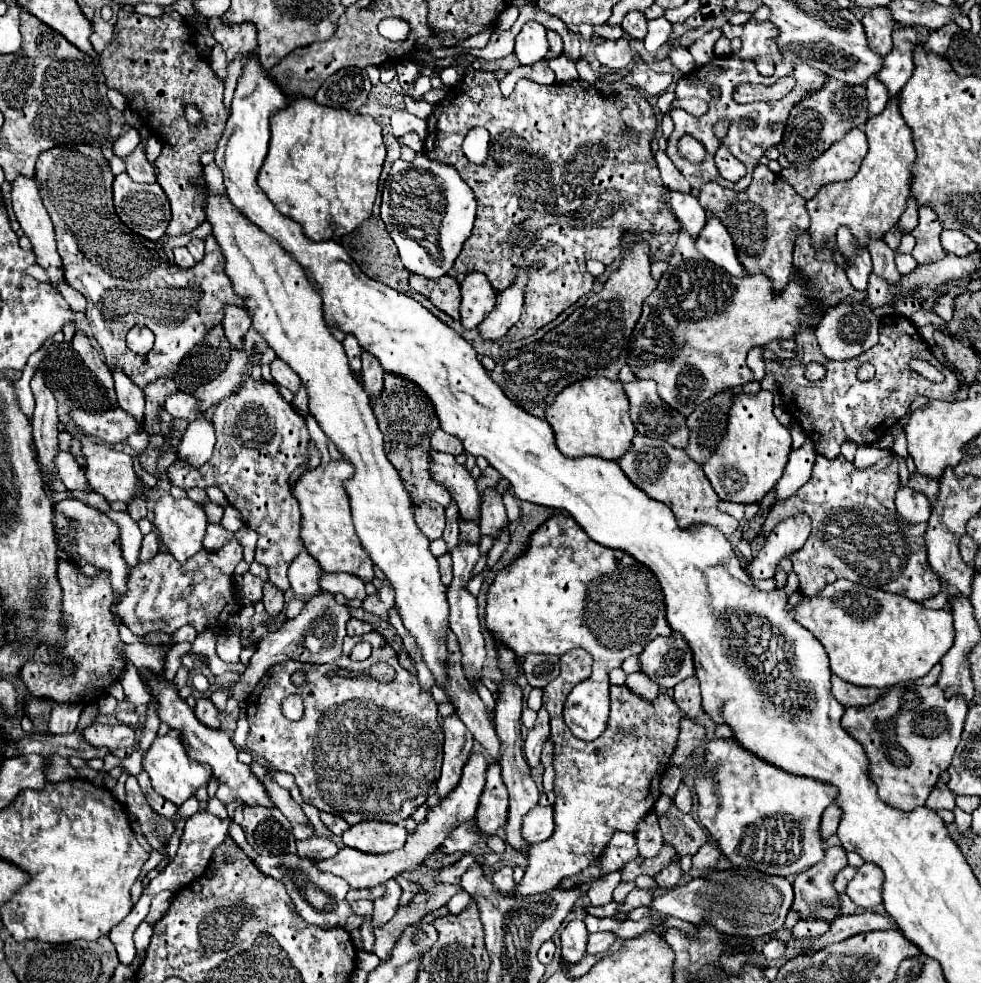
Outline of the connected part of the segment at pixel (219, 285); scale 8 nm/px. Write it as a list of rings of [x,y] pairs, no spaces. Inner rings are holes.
[[[65,145],[53,147],[39,155],[35,179],[39,185],[39,195],[43,199],[45,209],[55,227],[57,235],[57,251],[61,255],[65,267],[65,281],[73,289],[77,289],[87,299],[87,321],[91,325],[93,337],[99,341],[105,353],[105,363],[113,369],[119,367],[129,375],[137,387],[145,387],[147,383],[159,377],[173,377],[181,359],[205,337],[207,329],[223,319],[225,303],[243,305],[241,299],[235,295],[229,277],[223,271],[223,255],[217,247],[213,235],[205,237],[205,257],[191,269],[169,267],[165,261],[165,253],[153,243],[147,241],[133,231],[129,231],[117,217],[113,207],[113,173],[109,163],[105,161],[101,149],[89,145]],[[133,325],[145,325],[155,333],[155,347],[147,355],[135,355],[127,343],[125,335]]]

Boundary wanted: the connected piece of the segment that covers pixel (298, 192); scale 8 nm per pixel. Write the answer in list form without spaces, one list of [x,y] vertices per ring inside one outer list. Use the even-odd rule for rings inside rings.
[[[299,97],[271,117],[271,141],[257,183],[263,193],[275,203],[279,213],[285,213],[303,227],[305,237],[313,241],[331,239],[351,233],[359,223],[371,217],[377,197],[377,183],[385,161],[385,145],[381,125],[369,115],[331,109],[313,99]]]

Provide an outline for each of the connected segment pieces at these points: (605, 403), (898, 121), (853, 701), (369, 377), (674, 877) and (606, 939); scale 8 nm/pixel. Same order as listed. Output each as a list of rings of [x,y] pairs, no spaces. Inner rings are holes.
[[[589,377],[565,387],[551,407],[545,413],[545,421],[549,421],[557,449],[567,457],[601,457],[609,461],[617,461],[631,447],[631,439],[635,437],[633,421],[629,419],[629,399],[619,381],[611,381],[605,377]]]
[[[897,97],[889,99],[885,111],[865,123],[869,151],[857,175],[851,181],[823,187],[811,201],[807,201],[807,211],[811,217],[811,225],[807,231],[811,237],[811,245],[815,249],[833,249],[833,261],[839,263],[839,267],[847,267],[847,257],[839,251],[835,241],[839,227],[847,227],[857,245],[867,247],[869,235],[873,235],[873,239],[883,239],[885,233],[897,225],[901,213],[905,211],[911,185],[909,167],[913,167],[915,147],[911,141],[911,129],[903,121],[897,101]]]
[[[837,675],[831,677],[831,693],[833,697],[845,705],[845,707],[867,707],[867,705],[873,705],[879,695],[885,695],[885,691],[877,691],[873,687],[857,687],[857,685],[851,685],[851,683],[845,683],[843,679],[837,679]]]
[[[363,353],[363,367],[361,367],[361,379],[363,379],[363,389],[371,399],[377,399],[383,391],[383,369],[379,361],[367,353]]]
[[[675,857],[675,859],[673,859],[673,863],[671,863],[669,867],[665,867],[663,871],[659,871],[659,873],[657,873],[657,877],[655,877],[655,881],[657,881],[657,887],[659,887],[659,889],[671,889],[671,887],[675,887],[675,885],[679,883],[679,879],[681,879],[679,857]]]
[[[611,931],[589,934],[587,939],[587,955],[601,953],[611,947],[611,943],[617,939],[617,935]]]

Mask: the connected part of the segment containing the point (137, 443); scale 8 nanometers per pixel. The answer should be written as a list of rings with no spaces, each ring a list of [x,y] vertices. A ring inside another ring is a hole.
[[[141,429],[137,435],[129,435],[129,437],[127,437],[127,443],[131,445],[131,449],[133,449],[135,453],[143,453],[143,451],[149,447],[149,437],[147,437],[147,433]]]

